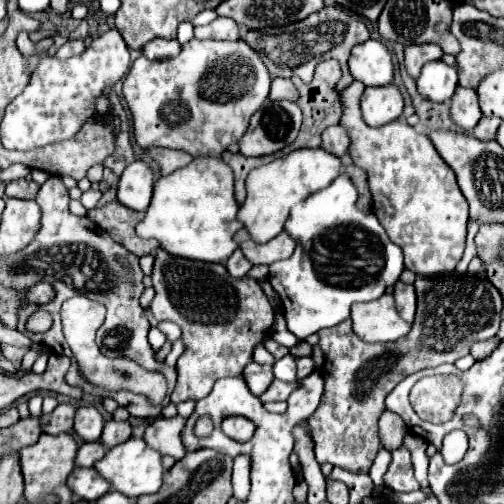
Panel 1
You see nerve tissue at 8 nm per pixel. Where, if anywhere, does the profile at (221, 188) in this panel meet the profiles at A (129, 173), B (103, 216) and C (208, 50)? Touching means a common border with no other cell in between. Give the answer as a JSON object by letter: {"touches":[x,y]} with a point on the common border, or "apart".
{"A":{"touches":[151,195]},"B":{"touches":[142,236]},"C":{"touches":[205,157]}}

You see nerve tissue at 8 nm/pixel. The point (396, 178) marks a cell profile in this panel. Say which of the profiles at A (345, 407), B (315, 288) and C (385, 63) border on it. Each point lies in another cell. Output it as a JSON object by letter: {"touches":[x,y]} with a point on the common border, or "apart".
{"A":{"touches":[434,275]},"B":{"touches":[390,238]},"C":{"touches":[360,81]}}

